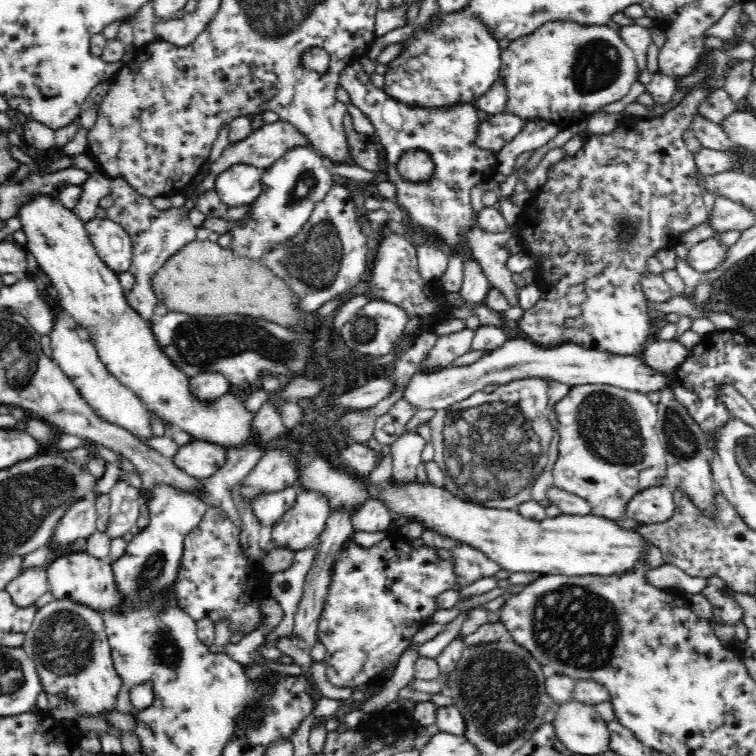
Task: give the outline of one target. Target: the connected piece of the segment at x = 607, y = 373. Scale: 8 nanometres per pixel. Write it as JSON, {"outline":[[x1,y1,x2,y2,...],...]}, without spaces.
{"outline":[[515,335,514,338,508,338,497,350,482,355,480,360,468,366,450,366,433,373,414,374,404,388,402,399,406,399,406,403,416,411,433,409,436,412,446,410,449,406,468,398,470,394,483,390,487,384,505,385,525,378,556,380,570,387,583,384,609,384,624,390,648,393,668,386,669,376,654,372,641,356,622,356,573,343,538,346,526,338]]}

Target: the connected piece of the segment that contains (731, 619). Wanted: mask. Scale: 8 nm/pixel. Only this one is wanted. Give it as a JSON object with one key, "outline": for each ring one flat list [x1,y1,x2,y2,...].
{"outline":[[708,578,706,590,701,592,702,596,712,605,713,617,709,620,712,628,717,623,722,625,736,626,739,622,744,622,744,610,738,605,730,594,722,593,727,587,720,578]]}

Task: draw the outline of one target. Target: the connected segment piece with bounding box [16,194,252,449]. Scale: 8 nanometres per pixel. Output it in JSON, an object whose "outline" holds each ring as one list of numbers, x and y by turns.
{"outline":[[38,194,17,209,16,217,26,235,23,247,52,285,62,310,85,328,84,334,92,337,107,370,134,391,149,412,169,422,172,428,188,432,194,439,215,442,226,449,240,446,250,438,252,413,244,408,238,396,228,392,206,403,190,396,188,377,157,346,151,323,126,303,125,288,116,272,98,256,85,223,73,210,65,208,51,195]]}

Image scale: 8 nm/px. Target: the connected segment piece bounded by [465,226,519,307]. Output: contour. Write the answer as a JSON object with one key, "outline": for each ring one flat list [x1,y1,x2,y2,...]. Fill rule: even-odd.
{"outline":[[478,226,470,229,465,236,469,250,480,263,491,286,499,288,504,293,508,306,513,307,519,305,519,288,513,281,512,272,504,265,509,256,504,246,510,238,510,231,492,233]]}

